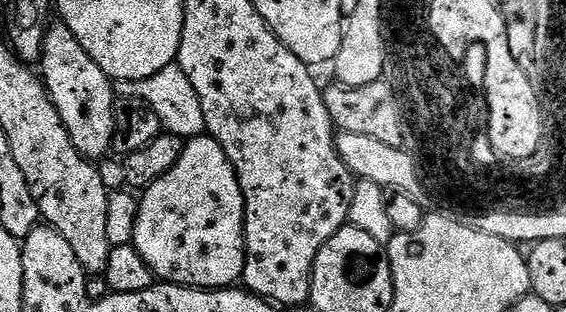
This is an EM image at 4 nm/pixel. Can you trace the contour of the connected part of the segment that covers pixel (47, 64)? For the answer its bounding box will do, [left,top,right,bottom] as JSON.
[38,22,118,162]

